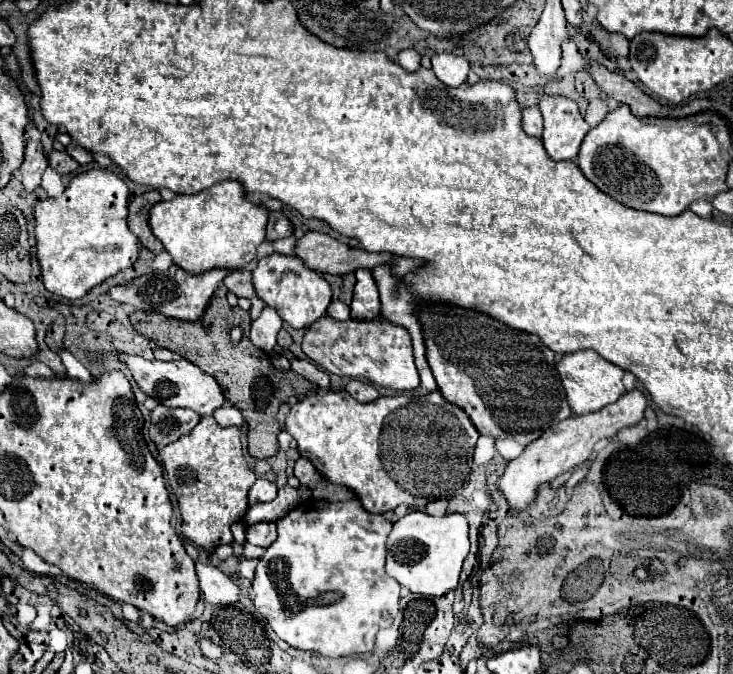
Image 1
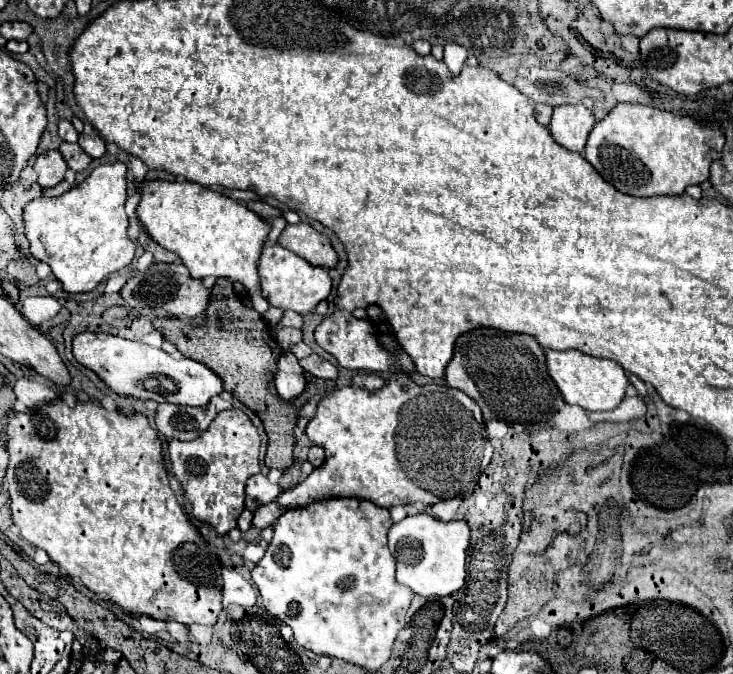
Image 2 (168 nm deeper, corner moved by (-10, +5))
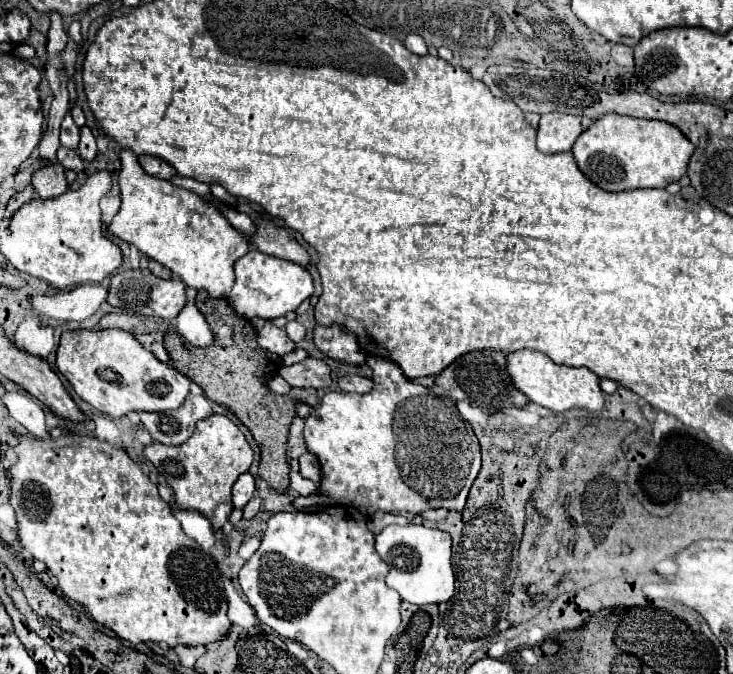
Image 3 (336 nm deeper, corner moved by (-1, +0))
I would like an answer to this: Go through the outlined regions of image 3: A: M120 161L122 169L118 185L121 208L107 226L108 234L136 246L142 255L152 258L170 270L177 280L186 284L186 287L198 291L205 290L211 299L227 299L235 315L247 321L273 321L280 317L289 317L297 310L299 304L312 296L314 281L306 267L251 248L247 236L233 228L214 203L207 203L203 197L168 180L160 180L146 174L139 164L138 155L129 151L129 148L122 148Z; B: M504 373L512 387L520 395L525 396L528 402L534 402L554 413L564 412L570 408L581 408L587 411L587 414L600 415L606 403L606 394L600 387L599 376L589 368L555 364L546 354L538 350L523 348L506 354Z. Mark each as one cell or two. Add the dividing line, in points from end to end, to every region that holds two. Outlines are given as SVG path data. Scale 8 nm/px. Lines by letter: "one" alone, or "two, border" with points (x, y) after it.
A: two, border (250, 248), (233, 264), (235, 279), (227, 298)
B: one

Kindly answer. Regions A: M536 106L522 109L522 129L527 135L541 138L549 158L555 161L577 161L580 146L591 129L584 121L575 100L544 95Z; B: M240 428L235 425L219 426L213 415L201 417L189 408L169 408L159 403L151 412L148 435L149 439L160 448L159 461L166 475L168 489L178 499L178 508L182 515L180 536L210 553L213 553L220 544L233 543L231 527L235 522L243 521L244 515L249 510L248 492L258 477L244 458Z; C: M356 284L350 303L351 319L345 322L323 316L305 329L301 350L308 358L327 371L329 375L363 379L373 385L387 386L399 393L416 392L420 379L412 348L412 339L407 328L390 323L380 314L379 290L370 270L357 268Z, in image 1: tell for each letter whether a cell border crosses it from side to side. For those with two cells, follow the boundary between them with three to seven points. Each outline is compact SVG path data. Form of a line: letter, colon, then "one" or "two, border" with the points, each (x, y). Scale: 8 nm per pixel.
A: two, border (537, 104), (542, 118), (541, 137)
B: two, border (201, 417), (188, 433), (180, 435), (174, 441), (166, 443), (160, 448)
C: two, border (380, 317), (363, 320), (351, 319)

